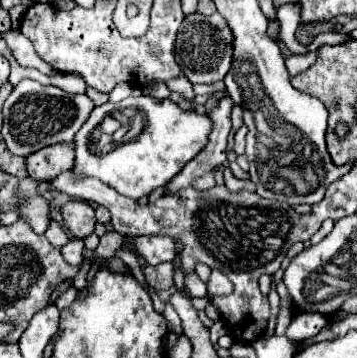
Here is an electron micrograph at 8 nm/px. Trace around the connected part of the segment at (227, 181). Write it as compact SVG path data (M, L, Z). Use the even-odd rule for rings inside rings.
M226 167L224 170L224 184L231 192L238 192L241 190L251 190L251 192L256 191L256 186L251 180L235 178L229 167Z

